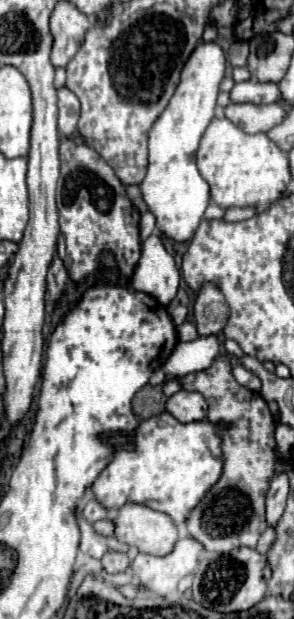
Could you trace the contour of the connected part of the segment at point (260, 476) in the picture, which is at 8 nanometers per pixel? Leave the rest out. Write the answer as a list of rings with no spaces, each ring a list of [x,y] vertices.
[[[218,356],[208,370],[200,370],[182,378],[182,386],[188,392],[200,392],[208,400],[208,420],[226,422],[228,430],[222,430],[222,454],[224,472],[216,486],[204,496],[204,500],[190,512],[186,522],[188,534],[204,544],[210,552],[230,552],[240,546],[256,548],[258,538],[268,528],[264,514],[264,500],[276,470],[276,422],[268,410],[266,400],[244,386],[232,376],[232,364],[228,356]]]

